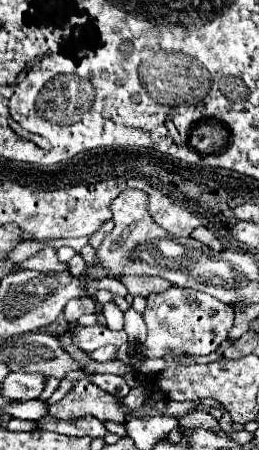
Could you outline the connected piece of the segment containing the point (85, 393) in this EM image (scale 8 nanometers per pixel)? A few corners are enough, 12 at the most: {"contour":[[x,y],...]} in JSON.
{"contour":[[89,381],[49,405],[57,419],[125,421],[121,403]]}

